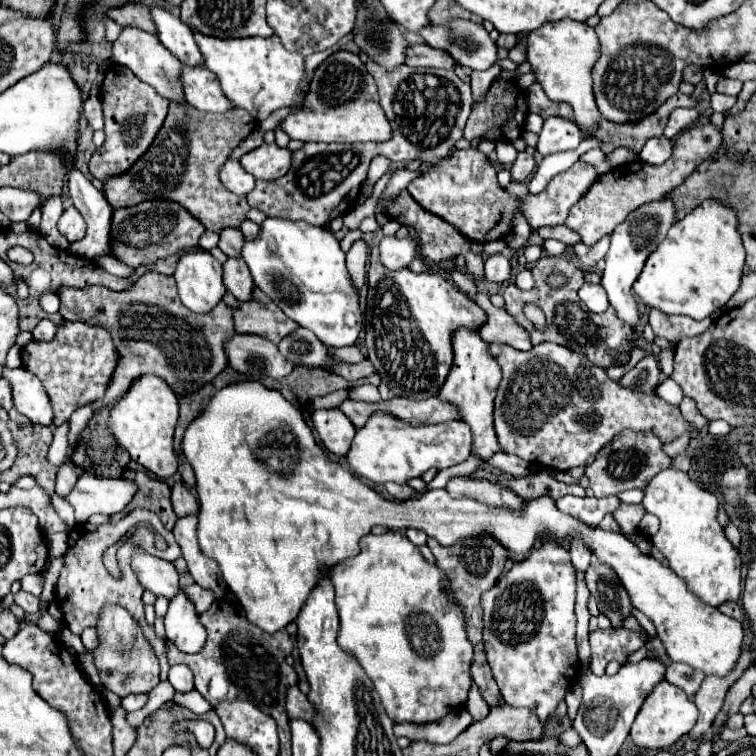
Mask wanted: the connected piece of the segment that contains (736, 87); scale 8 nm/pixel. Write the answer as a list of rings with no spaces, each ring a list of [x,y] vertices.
[[[720,78],[720,80],[718,80],[718,92],[720,92],[720,94],[738,96],[740,90],[742,90],[742,82],[740,82],[740,80],[730,80],[730,78]]]

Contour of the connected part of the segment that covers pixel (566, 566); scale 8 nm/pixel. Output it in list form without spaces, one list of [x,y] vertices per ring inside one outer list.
[[[552,536],[542,540],[538,550],[532,550],[526,558],[516,562],[504,576],[482,594],[482,610],[484,610],[484,652],[488,664],[492,668],[494,680],[500,686],[502,698],[506,704],[516,708],[532,708],[538,718],[546,722],[550,714],[554,714],[558,702],[566,696],[574,676],[578,674],[578,654],[576,654],[576,616],[574,616],[574,600],[576,600],[576,574],[570,562],[570,554]]]

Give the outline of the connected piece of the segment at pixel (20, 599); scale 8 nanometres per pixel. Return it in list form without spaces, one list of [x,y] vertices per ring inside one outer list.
[[[20,590],[18,594],[14,594],[14,602],[26,612],[26,614],[36,614],[40,612],[40,600],[24,590]]]

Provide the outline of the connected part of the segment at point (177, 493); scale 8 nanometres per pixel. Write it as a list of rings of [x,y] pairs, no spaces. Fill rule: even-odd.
[[[182,482],[174,484],[174,488],[172,488],[172,506],[174,506],[174,512],[176,512],[178,518],[190,516],[190,514],[196,514],[198,512],[196,498],[184,488]]]

